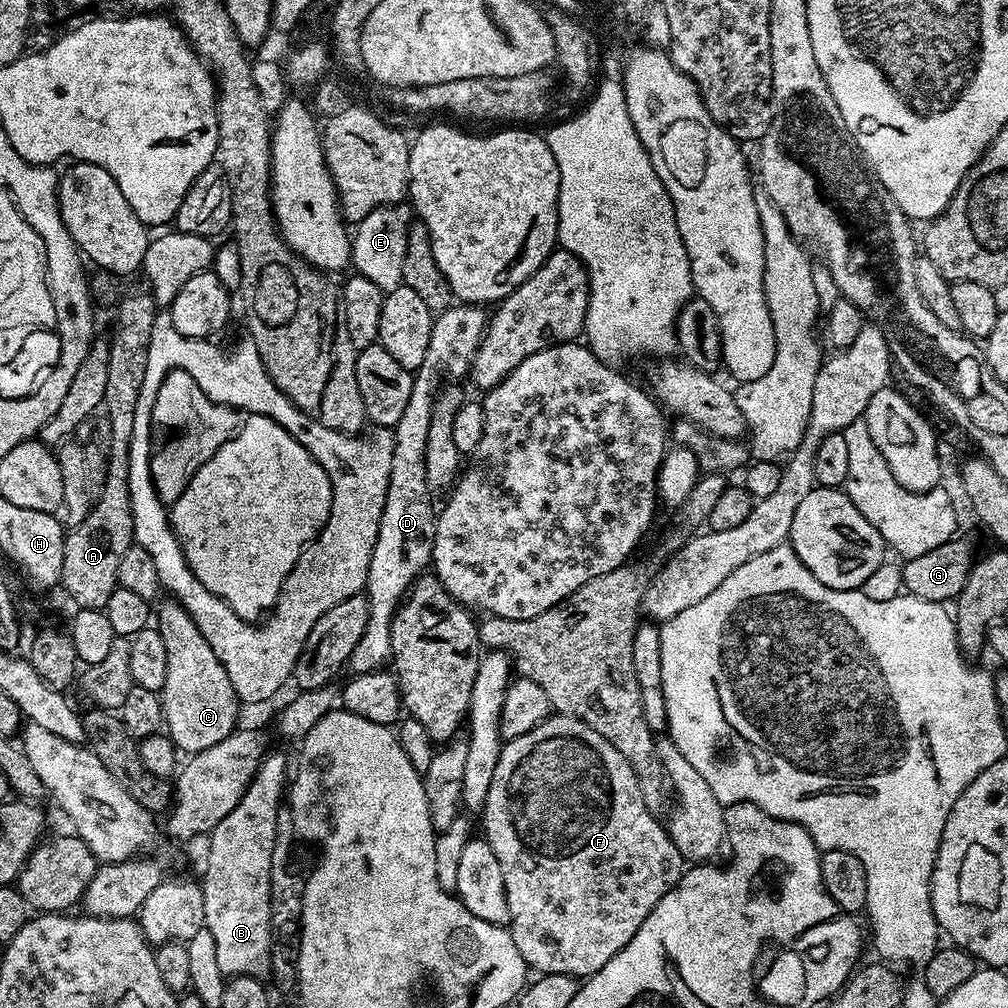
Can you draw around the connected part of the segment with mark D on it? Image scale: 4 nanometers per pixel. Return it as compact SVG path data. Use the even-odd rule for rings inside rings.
M463 302L447 308L433 319L426 362L422 362L422 366L416 369L412 377L410 402L406 402L402 418L398 418L395 428L391 429L394 454L390 460L390 482L378 526L378 538L370 554L366 585L370 622L366 622L366 634L362 634L354 654L350 654L346 665L349 673L361 676L367 672L378 672L389 663L394 614L404 603L416 579L429 571L438 515L437 505L432 505L433 489L426 482L426 434L430 434L432 425L432 403L445 383L446 376L469 375L485 327L485 309Z

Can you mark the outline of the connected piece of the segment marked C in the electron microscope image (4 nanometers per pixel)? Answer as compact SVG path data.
M177 600L165 601L154 612L155 627L160 629L162 643L166 646L166 682L158 693L164 705L164 724L167 735L181 753L201 752L237 731L236 715L241 705L236 698L236 687L230 682L222 662L218 662L218 654L210 650L210 642L202 638L202 630L194 626L194 618L190 618Z

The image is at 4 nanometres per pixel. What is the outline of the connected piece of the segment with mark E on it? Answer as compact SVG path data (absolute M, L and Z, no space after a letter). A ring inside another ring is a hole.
M407 203L387 204L362 218L351 233L351 267L359 275L370 278L386 294L403 284L402 262L406 258L406 238L414 223L414 212ZM356 267L356 268L355 268Z

